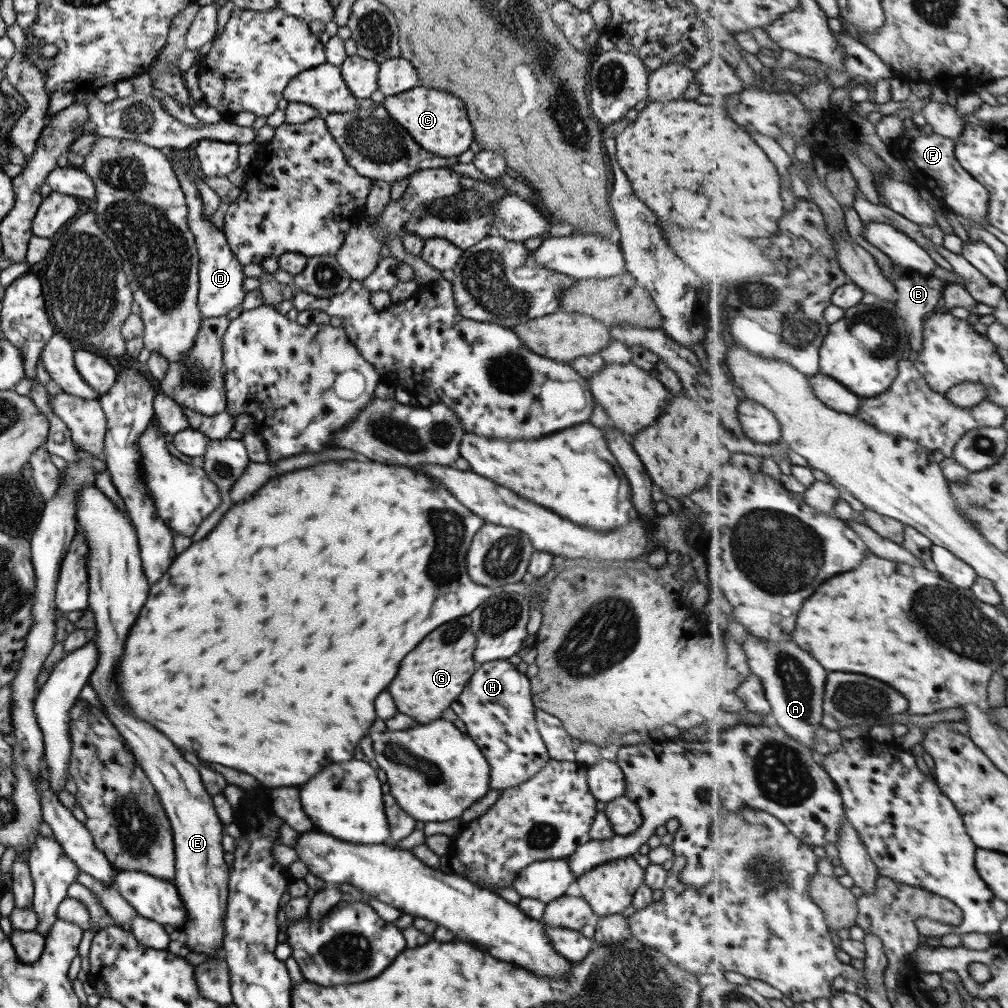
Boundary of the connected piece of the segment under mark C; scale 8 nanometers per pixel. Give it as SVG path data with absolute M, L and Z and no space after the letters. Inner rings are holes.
M419 85L397 95L385 97L381 105L423 150L435 156L441 156L441 158L459 156L473 142L473 134L471 134L469 120L465 116L465 108L461 100L451 94L429 90Z

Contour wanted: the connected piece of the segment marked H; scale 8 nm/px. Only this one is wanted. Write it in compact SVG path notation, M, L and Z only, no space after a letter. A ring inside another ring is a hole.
M493 660L477 665L459 696L453 699L448 707L463 722L466 728L465 735L476 745L489 766L489 790L501 792L506 788L515 788L537 775L550 760L535 726L533 718L535 707L531 701L529 681L523 673L519 673L515 666L505 660Z

